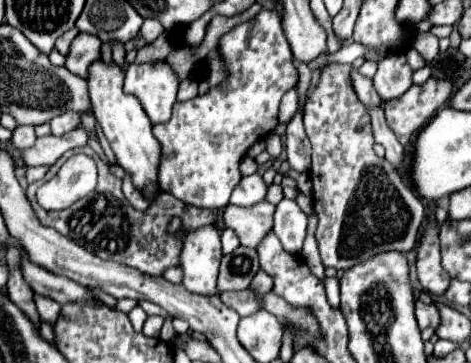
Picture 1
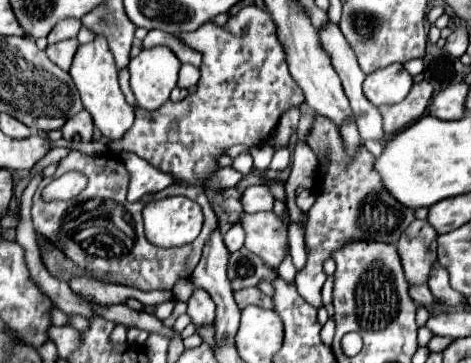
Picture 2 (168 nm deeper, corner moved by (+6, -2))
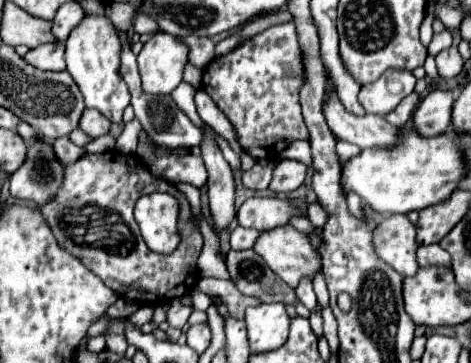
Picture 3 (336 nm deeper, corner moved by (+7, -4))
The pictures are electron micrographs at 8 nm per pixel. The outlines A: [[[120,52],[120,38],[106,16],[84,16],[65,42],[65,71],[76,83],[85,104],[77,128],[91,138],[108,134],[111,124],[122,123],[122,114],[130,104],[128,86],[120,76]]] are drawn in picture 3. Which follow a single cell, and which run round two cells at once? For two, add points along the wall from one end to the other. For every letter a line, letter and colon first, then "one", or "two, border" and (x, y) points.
A: two, border (85, 108), (95, 108), (111, 123)

